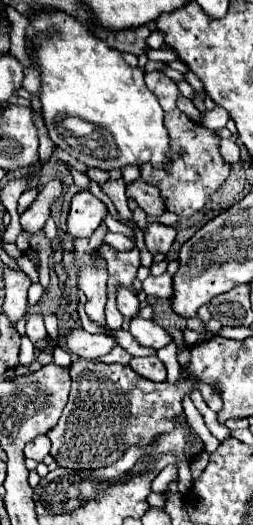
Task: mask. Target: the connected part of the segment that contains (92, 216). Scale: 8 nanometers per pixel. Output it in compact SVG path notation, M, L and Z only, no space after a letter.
M80 191L72 197L70 211L68 211L68 233L72 237L90 237L96 227L104 221L106 205L96 199L90 191Z

